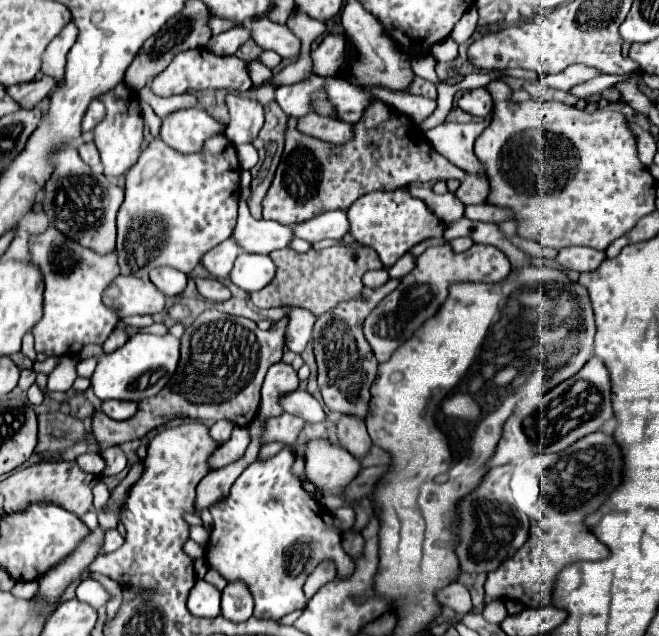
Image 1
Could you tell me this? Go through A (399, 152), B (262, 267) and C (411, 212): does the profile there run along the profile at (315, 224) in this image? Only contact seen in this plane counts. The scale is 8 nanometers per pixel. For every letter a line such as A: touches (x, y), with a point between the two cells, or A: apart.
A: touches (318, 214)
B: apart
C: touches (349, 221)

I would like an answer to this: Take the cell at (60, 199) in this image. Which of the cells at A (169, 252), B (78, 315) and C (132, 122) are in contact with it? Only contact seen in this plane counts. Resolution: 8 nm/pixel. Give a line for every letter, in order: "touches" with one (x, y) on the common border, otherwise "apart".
A: touches (116, 217)
B: touches (79, 242)
C: touches (109, 178)

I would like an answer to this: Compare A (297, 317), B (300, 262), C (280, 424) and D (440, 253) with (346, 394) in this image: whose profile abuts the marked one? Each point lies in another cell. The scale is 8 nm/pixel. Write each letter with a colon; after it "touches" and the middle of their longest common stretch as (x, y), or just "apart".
A: touches (312, 329)
B: touches (343, 302)
C: apart
D: touches (366, 318)

